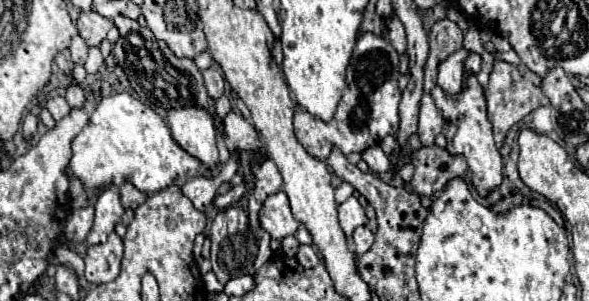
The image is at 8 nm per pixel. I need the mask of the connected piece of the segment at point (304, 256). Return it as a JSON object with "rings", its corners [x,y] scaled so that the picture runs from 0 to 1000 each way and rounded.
{"rings":[[[509,817],[509,824],[506,824],[506,844],[503,844],[503,864],[506,864],[506,877],[509,877],[513,890],[533,890],[533,884],[543,877],[543,857],[540,857],[540,844],[533,837],[530,817]]]}

